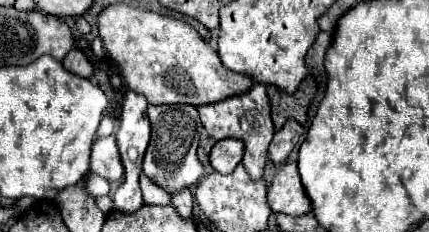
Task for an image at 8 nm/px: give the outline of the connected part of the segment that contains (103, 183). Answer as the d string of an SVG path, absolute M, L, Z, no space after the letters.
M90 173L86 187L88 187L88 195L94 195L94 197L108 195L108 191L110 191L110 183L104 177L96 175L96 173Z

